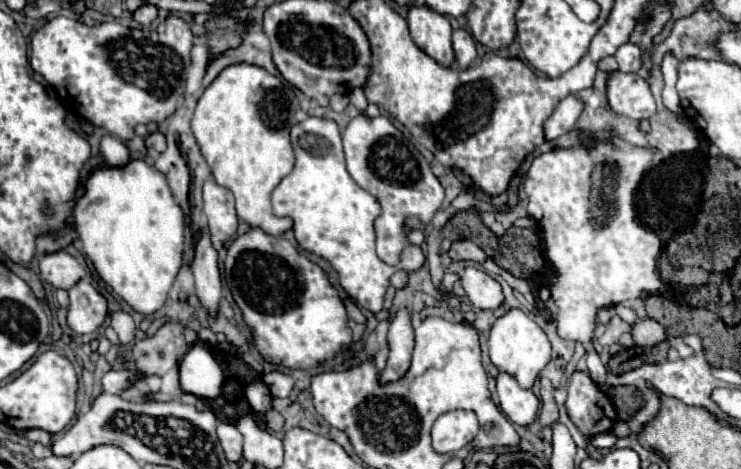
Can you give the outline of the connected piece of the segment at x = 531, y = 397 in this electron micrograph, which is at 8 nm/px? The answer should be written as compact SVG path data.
M509 373L497 375L497 395L499 405L509 421L519 425L529 425L539 409L539 399L531 389L519 387L519 383Z

